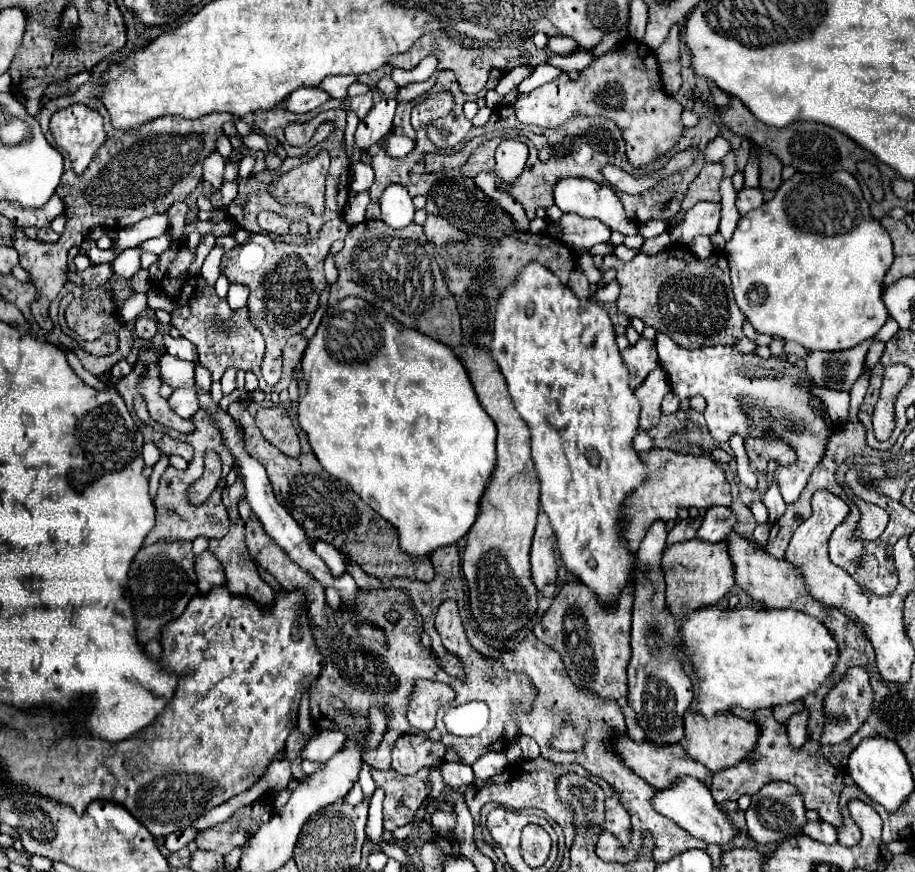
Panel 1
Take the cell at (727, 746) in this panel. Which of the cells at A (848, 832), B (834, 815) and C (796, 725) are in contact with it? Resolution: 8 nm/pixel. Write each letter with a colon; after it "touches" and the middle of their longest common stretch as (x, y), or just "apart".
A: apart
B: touches (747, 755)
C: apart

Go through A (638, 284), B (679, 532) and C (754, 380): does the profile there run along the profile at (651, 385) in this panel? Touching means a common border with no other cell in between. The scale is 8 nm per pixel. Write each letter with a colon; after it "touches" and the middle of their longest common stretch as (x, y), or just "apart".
A: apart
B: apart
C: touches (667, 376)

